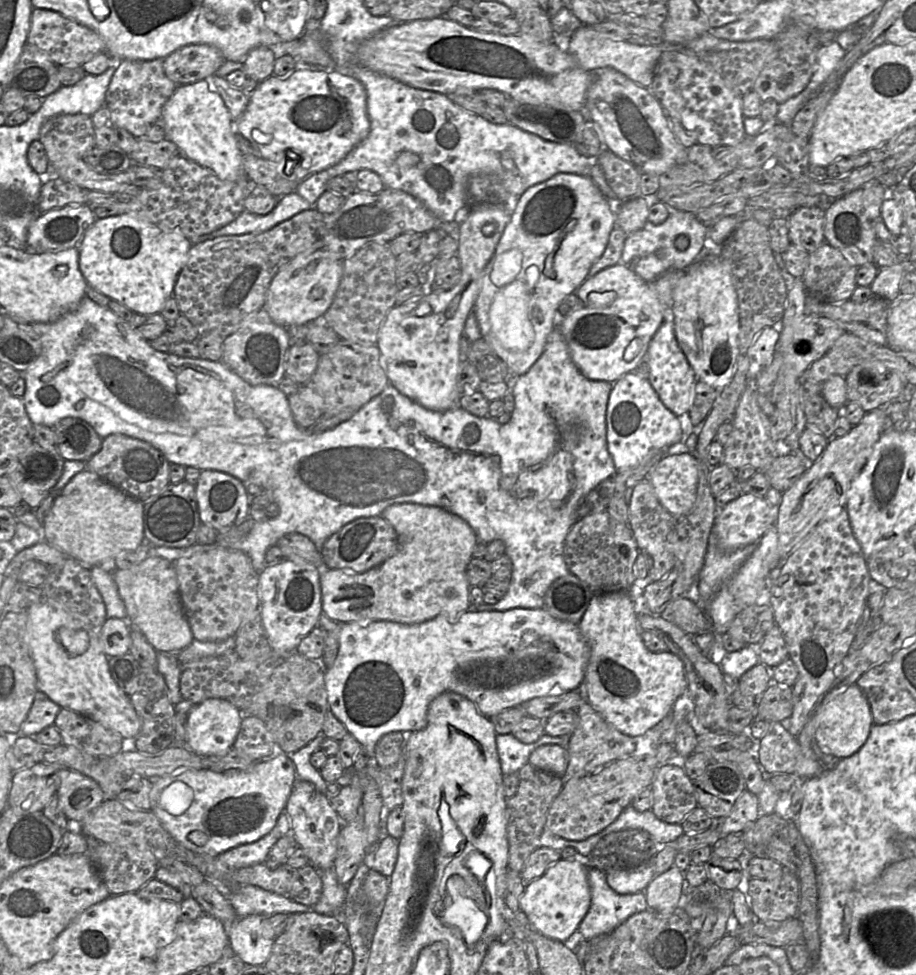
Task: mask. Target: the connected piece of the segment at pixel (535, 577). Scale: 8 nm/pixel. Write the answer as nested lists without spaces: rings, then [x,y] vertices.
[[[86,295],[78,307],[62,315],[54,322],[33,323],[34,330],[40,336],[42,352],[38,359],[24,372],[26,389],[22,397],[26,412],[33,425],[43,424],[54,427],[57,422],[67,417],[80,418],[89,423],[103,439],[111,434],[123,434],[146,441],[163,453],[169,463],[196,467],[200,470],[218,470],[235,476],[246,484],[257,484],[270,489],[274,502],[279,507],[279,514],[263,522],[255,522],[249,533],[239,541],[229,543],[225,547],[241,550],[251,559],[253,568],[260,572],[265,567],[265,553],[279,538],[288,533],[300,533],[308,537],[321,550],[324,542],[344,525],[359,518],[380,516],[389,506],[400,503],[413,503],[424,506],[443,508],[464,519],[476,532],[479,542],[490,543],[501,540],[505,544],[505,555],[512,561],[512,574],[507,592],[495,604],[471,606],[477,611],[507,611],[513,608],[539,609],[544,605],[544,597],[550,585],[570,573],[564,557],[566,537],[578,520],[578,507],[581,500],[599,483],[611,477],[615,472],[613,459],[607,448],[606,411],[612,383],[595,381],[585,377],[571,360],[571,353],[556,324],[550,333],[539,359],[523,375],[518,377],[512,390],[515,400],[514,410],[509,422],[501,425],[490,417],[480,418],[467,411],[453,407],[446,411],[431,411],[412,401],[388,385],[378,396],[361,407],[349,420],[335,428],[319,434],[301,429],[294,422],[287,396],[277,387],[260,384],[250,385],[226,364],[203,358],[180,357],[168,352],[155,350],[147,339],[134,331],[129,322],[118,317],[107,306],[95,303]]]

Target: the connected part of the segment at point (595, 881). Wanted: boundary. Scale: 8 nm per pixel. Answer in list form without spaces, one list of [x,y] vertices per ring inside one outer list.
[[[588,867],[591,890],[589,910],[578,928],[578,938],[589,940],[609,934],[633,914],[648,908],[645,892],[619,894],[607,883],[606,872]]]

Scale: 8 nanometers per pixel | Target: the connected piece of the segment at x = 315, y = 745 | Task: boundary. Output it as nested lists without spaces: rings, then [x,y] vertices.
[[[320,732],[307,745],[289,754],[298,779],[312,783],[316,789],[323,794],[326,793],[327,782],[321,776],[320,771],[311,765],[310,757],[313,752],[319,749],[320,743],[324,738],[326,737]]]

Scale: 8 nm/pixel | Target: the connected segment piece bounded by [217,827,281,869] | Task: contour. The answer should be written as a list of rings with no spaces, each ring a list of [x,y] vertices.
[[[274,827],[271,832],[259,840],[231,848],[217,856],[217,859],[231,869],[264,863],[269,851],[280,837]]]

